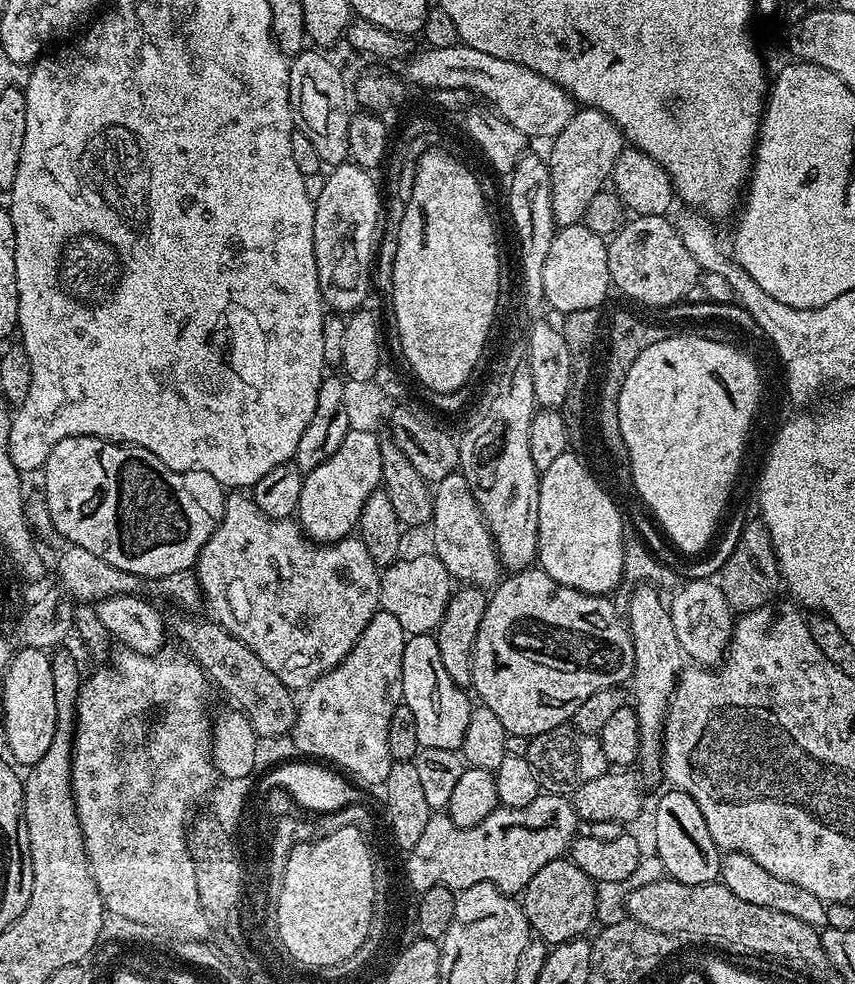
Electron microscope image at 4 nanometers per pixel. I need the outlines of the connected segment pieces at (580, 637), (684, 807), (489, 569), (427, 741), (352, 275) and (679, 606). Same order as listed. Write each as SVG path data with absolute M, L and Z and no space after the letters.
M539 566L523 568L520 572L505 575L491 589L486 614L482 614L482 626L478 626L478 638L474 638L470 688L474 696L474 691L476 691L477 697L475 696L475 699L483 707L494 710L494 714L498 714L502 726L506 726L508 735L531 738L538 734L546 734L546 730L554 730L567 725L573 714L578 710L578 706L582 706L582 702L586 702L586 698L590 698L590 694L598 694L598 690L606 690L607 688L618 688L631 681L632 672L634 671L634 642L632 641L632 635L628 633L628 626L621 609L619 612L608 600L611 599L607 595L591 596L585 592L574 590L570 586L562 586L558 582L554 582L554 578L550 578L550 574L546 574L544 569Z
M667 790L660 796L656 804L656 813L652 816L652 836L656 839L656 856L671 879L698 886L714 884L720 880L722 863L721 849L717 848L714 838L710 838L710 829L706 826L706 818L702 818L702 810L698 802L690 798L690 794Z
M459 470L446 474L446 478L435 481L432 494L431 551L446 566L453 581L471 582L485 590L491 589L501 579L502 565L496 553L496 543L482 510Z
M422 632L408 636L402 650L399 695L406 706L410 706L418 725L418 742L421 748L434 750L459 750L462 738L466 738L466 726L474 707L469 693L459 688L450 678L446 666L442 666L442 654L438 654L435 635Z
M351 162L337 164L326 175L323 193L319 195L314 210L314 258L318 266L318 286L325 305L333 313L351 314L373 291L372 274L378 247L378 229L382 224L382 192L372 181L373 173Z
M711 579L688 580L676 592L676 597L670 600L670 611L674 622L674 634L678 634L678 642L682 646L685 657L696 666L716 666L723 661L734 627L734 613L726 602L719 583Z

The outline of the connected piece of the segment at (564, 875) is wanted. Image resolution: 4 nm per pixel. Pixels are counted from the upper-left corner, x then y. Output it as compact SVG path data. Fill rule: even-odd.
M570 858L546 862L546 866L542 866L534 878L530 878L522 893L522 907L535 939L549 946L581 939L584 931L597 923L596 885L586 870L579 868Z

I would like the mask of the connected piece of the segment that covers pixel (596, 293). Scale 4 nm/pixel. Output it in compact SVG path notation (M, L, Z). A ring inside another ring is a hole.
M584 223L563 225L550 242L542 269L542 290L547 307L561 314L599 309L608 296L608 288L610 292L612 287L605 237L594 233Z

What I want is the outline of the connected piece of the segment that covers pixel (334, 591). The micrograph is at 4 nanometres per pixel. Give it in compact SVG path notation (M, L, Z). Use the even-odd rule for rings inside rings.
M240 490L233 491L225 499L222 522L214 530L214 534L208 539L206 546L202 546L200 556L194 565L196 580L200 584L207 607L212 607L211 615L216 623L226 625L233 636L237 636L243 644L250 646L250 650L254 650L254 654L258 654L258 658L262 658L262 662L266 662L266 666L270 666L270 670L274 670L274 674L278 674L278 678L282 678L286 687L293 690L307 689L308 685L313 684L317 678L325 676L332 668L338 667L346 658L346 654L350 654L350 650L358 642L362 630L366 630L370 618L374 618L374 614L381 611L381 571L382 569L374 562L374 558L370 558L370 550L366 550L363 540L345 538L335 540L333 544L318 544L315 540L310 540L305 536L304 529L295 519L275 520L273 516L268 516L252 501L251 495Z

